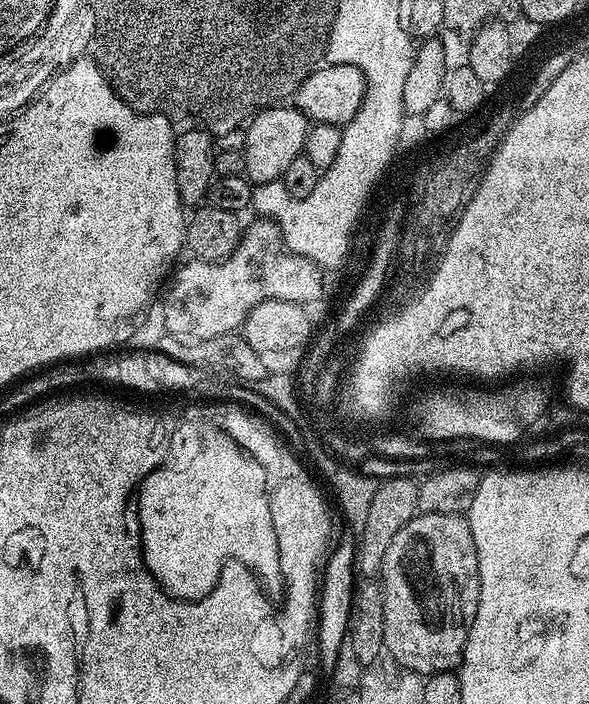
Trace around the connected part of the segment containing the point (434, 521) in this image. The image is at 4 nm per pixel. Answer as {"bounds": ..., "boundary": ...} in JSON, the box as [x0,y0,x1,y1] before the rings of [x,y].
{"bounds":[380,512,480,678],"boundary":[[[420,512],[413,520],[406,522],[398,534],[386,546],[386,554],[382,558],[380,567],[380,588],[384,591],[384,647],[387,655],[409,673],[420,673],[424,678],[433,676],[435,672],[450,672],[459,669],[464,660],[464,647],[470,626],[474,622],[474,614],[478,614],[478,598],[480,597],[480,575],[478,574],[478,554],[474,546],[474,534],[470,534],[470,526],[465,517],[457,514],[434,514],[433,512]]]}

